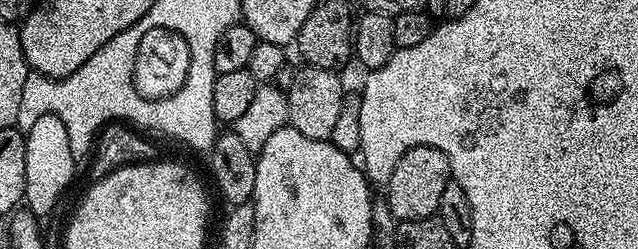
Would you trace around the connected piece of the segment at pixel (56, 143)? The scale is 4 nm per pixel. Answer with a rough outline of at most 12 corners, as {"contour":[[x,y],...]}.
{"contour":[[57,115],[30,125],[24,203],[45,217],[76,175]]}

